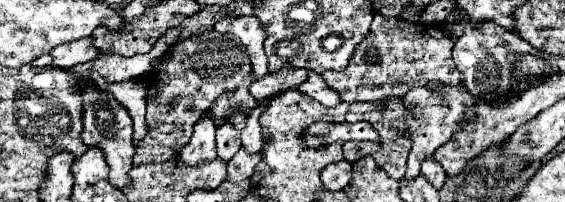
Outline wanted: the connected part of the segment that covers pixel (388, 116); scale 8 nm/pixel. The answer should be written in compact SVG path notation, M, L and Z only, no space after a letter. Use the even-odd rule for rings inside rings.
M390 100L390 104L366 104L366 102L350 104L350 110L346 114L346 122L360 122L360 120L366 120L376 128L376 132L380 134L380 144L346 142L344 144L344 160L356 162L362 156L372 156L376 160L376 164L388 172L388 176L392 176L394 180L400 180L406 172L406 158L408 158L408 150L410 150L410 136L406 134L402 100Z

